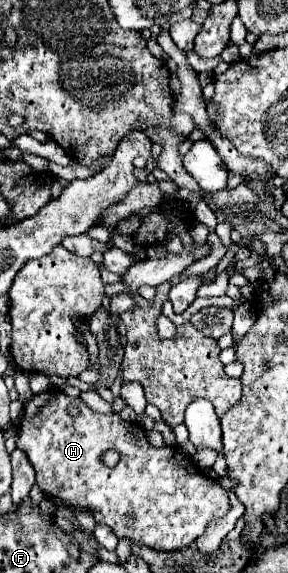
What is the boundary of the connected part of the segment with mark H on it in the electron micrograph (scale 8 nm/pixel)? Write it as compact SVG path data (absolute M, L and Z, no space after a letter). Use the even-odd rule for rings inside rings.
M58 389L32 395L32 399L26 403L16 447L28 455L28 461L36 469L36 483L46 495L70 503L76 511L92 513L96 523L108 525L118 537L126 537L158 551L176 551L188 547L206 531L210 521L228 513L228 495L220 481L204 477L192 457L184 455L176 447L152 447L146 439L146 433L136 423L124 421L120 415L94 413L80 397L70 397ZM68 405L76 405L80 415L70 417L66 413ZM106 451L120 453L116 467L104 465L102 455Z

